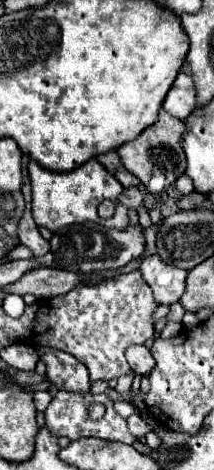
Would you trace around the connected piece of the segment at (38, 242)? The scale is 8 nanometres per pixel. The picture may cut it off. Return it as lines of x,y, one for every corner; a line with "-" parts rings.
24,153
22,157
22,171
24,171
24,197
26,197
26,211
24,211
24,219
20,221
20,231
18,231
18,237
20,237
20,243
24,243
26,247
32,249
34,255
46,255
46,251
50,249
50,243
40,235
38,231
38,225
32,221
32,213
30,213
30,179
28,179
28,161
30,157

